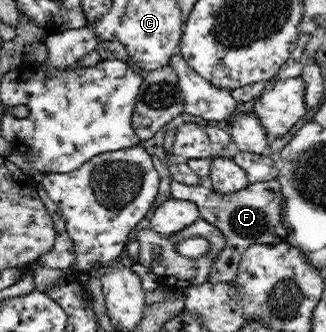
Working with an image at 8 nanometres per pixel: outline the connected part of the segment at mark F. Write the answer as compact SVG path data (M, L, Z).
M172 180L170 182L170 199L188 199L199 204L200 219L219 229L226 237L222 254L214 260L212 270L207 276L207 282L231 282L237 276L239 265L250 245L275 245L287 240L291 234L286 229L282 219L281 184L278 180L249 183L240 191L216 192L205 184L202 186L188 186Z

